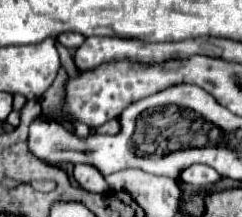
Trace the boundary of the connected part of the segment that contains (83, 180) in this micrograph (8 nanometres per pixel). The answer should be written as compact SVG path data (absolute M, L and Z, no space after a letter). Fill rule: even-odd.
M76 164L74 166L74 178L78 180L78 184L84 190L98 190L98 192L108 190L104 176L98 172L98 168L94 168L90 164Z

